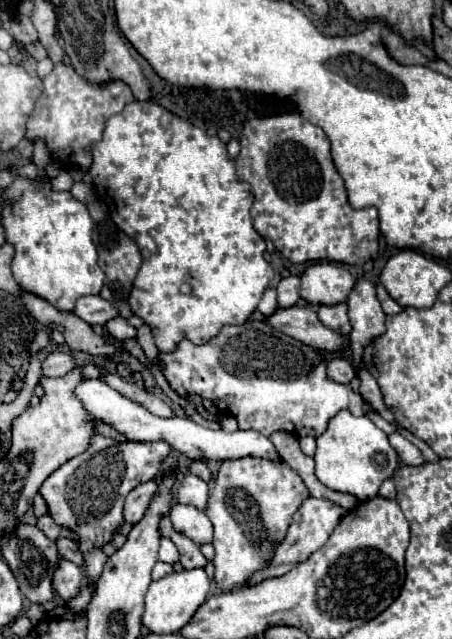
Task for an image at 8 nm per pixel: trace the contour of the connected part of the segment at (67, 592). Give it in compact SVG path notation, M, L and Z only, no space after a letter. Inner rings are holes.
M59 559L57 567L53 571L53 591L61 599L65 599L65 601L73 599L85 583L89 583L89 581L85 579L85 571L79 565L75 565L67 559Z

